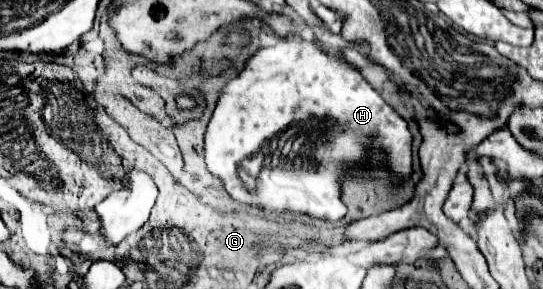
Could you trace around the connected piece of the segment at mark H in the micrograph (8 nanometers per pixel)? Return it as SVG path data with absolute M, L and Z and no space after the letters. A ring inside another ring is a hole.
M260 35L262 49L258 49L218 97L214 115L206 129L206 163L210 173L220 177L226 191L242 203L256 203L270 211L300 211L318 219L338 221L346 215L346 205L340 201L340 181L344 169L366 165L368 147L380 147L386 159L386 169L392 171L394 181L412 173L412 135L408 123L380 97L376 89L344 59L326 55L314 41L300 37L280 39L276 35ZM260 163L258 175L252 183L252 165Z

